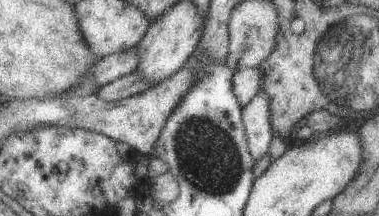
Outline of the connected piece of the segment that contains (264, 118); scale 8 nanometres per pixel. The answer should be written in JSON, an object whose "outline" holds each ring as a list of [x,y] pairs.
{"outline":[[[263,90],[249,102],[249,105],[242,108],[248,148],[254,161],[259,161],[269,153],[274,136],[271,114],[269,96]]]}

